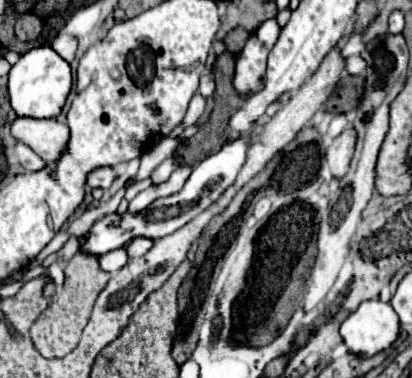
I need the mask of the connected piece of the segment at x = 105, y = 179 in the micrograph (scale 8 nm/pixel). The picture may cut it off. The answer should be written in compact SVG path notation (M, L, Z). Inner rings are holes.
M97 168L91 174L87 174L87 190L103 188L107 190L115 180L115 168Z

